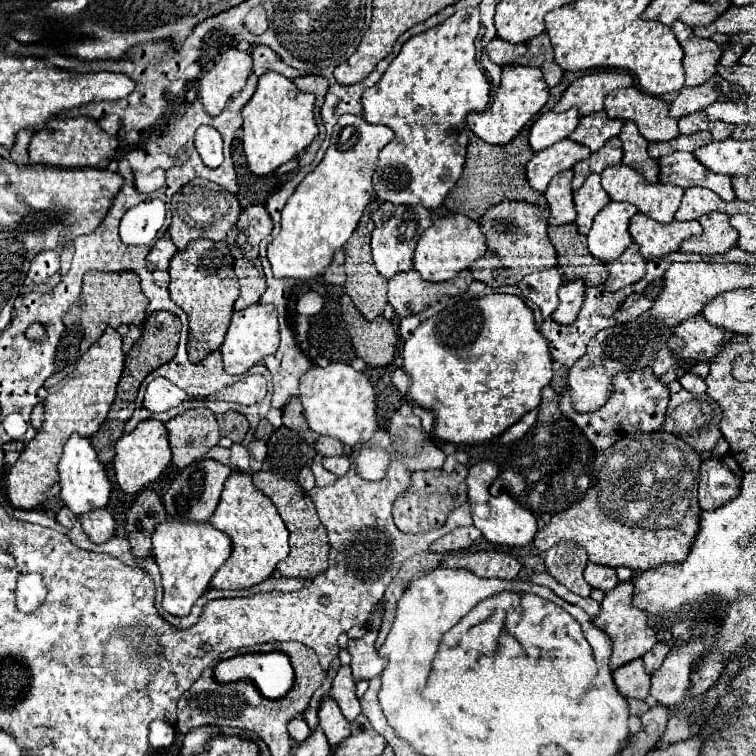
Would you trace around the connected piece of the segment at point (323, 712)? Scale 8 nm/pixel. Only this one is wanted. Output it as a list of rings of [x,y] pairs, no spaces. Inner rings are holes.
[[[331,697],[323,699],[323,703],[319,707],[319,727],[325,731],[331,747],[337,747],[343,739],[347,739],[351,735],[349,721],[343,717],[339,705]]]

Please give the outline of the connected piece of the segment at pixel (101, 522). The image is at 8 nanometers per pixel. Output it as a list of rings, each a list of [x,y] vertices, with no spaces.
[[[93,509],[89,513],[83,513],[83,515],[79,515],[79,521],[81,521],[83,531],[87,533],[89,541],[93,541],[93,543],[105,543],[115,533],[113,515],[107,509]]]

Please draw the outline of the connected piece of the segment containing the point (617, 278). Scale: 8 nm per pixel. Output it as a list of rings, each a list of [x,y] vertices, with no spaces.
[[[631,243],[621,257],[607,263],[609,279],[605,281],[605,289],[607,291],[619,291],[621,287],[637,283],[647,271],[645,265],[647,265],[647,261],[641,257],[639,245]]]

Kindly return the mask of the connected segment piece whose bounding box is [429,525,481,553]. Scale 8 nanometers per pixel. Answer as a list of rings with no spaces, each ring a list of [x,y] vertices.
[[[459,527],[455,529],[453,533],[441,537],[439,541],[435,541],[429,551],[435,551],[435,553],[451,553],[451,551],[461,551],[461,549],[467,549],[471,547],[477,539],[481,537],[481,531],[477,527]]]

